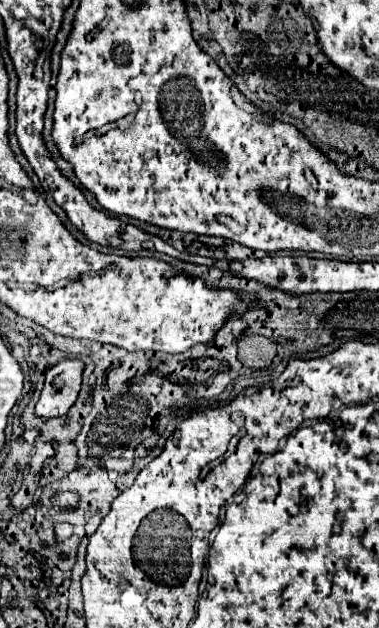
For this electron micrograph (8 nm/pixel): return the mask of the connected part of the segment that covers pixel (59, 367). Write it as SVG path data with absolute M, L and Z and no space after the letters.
M78 359L58 361L46 371L46 383L36 403L36 415L60 417L74 405L82 385L84 363Z

